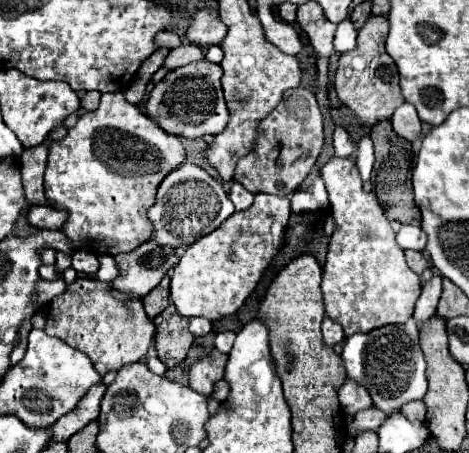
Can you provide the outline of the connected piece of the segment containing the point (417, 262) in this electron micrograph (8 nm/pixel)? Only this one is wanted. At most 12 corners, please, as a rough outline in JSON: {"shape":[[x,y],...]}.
{"shape":[[405,251],[407,265],[417,275],[429,267],[421,251]]}

